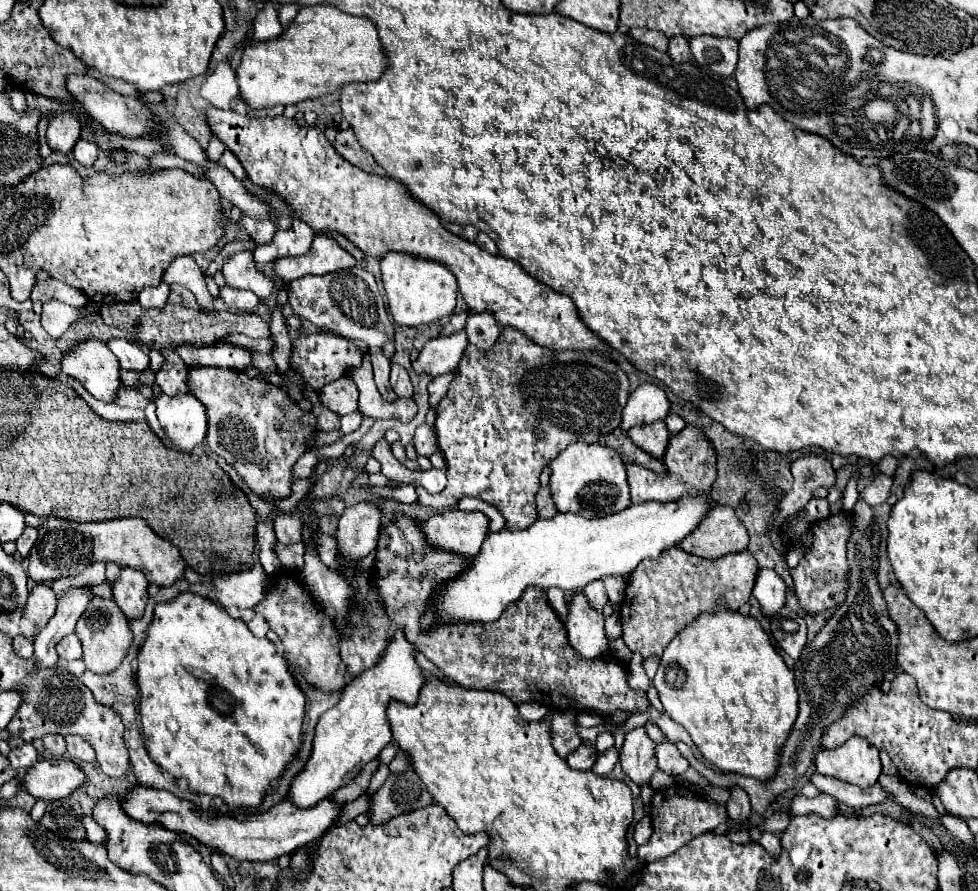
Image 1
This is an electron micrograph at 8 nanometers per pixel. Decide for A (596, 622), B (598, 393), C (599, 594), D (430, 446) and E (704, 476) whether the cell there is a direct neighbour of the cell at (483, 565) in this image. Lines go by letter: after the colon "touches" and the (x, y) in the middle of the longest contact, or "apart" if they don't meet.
A: touches (575, 591)
B: touches (522, 528)
C: touches (590, 582)
D: apart
E: touches (673, 499)

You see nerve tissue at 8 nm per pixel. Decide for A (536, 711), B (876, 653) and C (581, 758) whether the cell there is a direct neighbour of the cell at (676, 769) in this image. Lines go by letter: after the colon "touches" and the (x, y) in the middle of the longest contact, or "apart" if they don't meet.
A: apart
B: touches (681, 753)
C: apart

